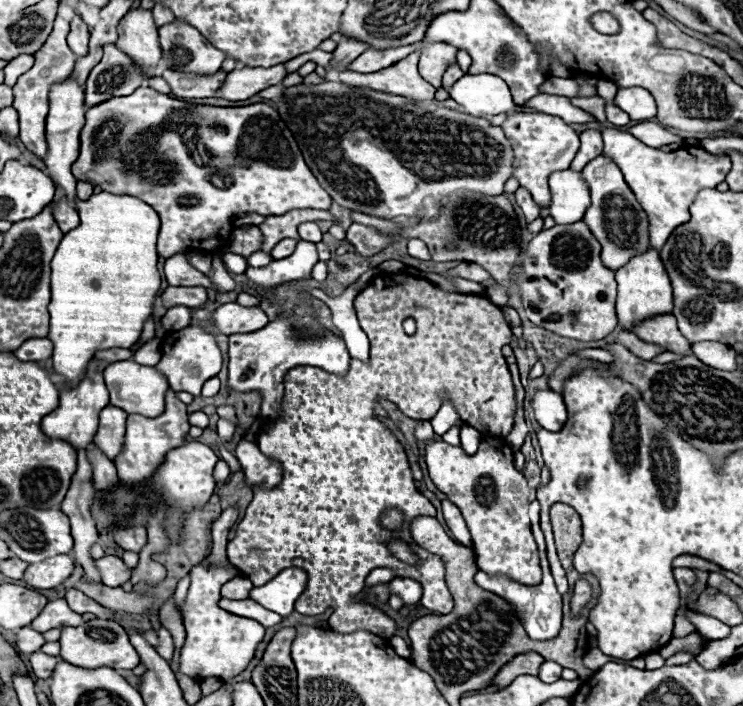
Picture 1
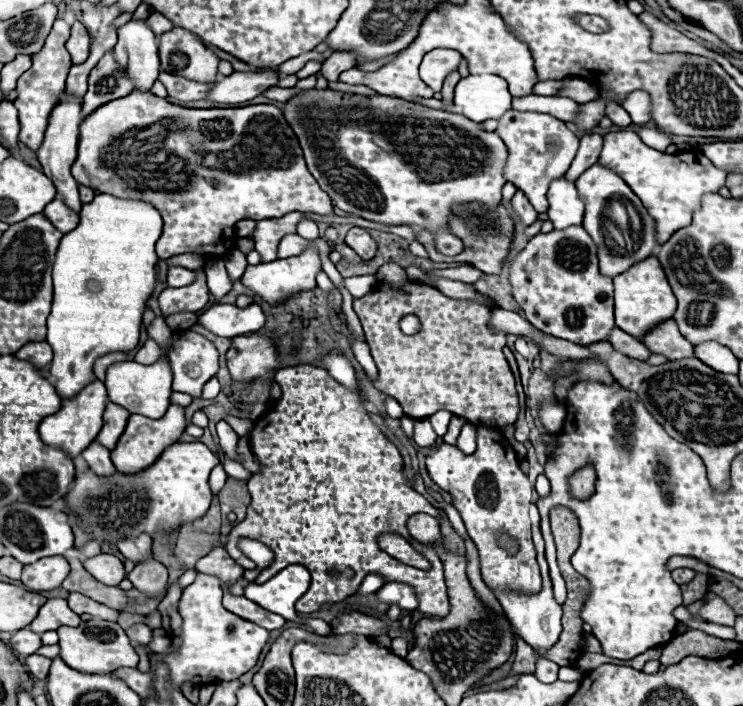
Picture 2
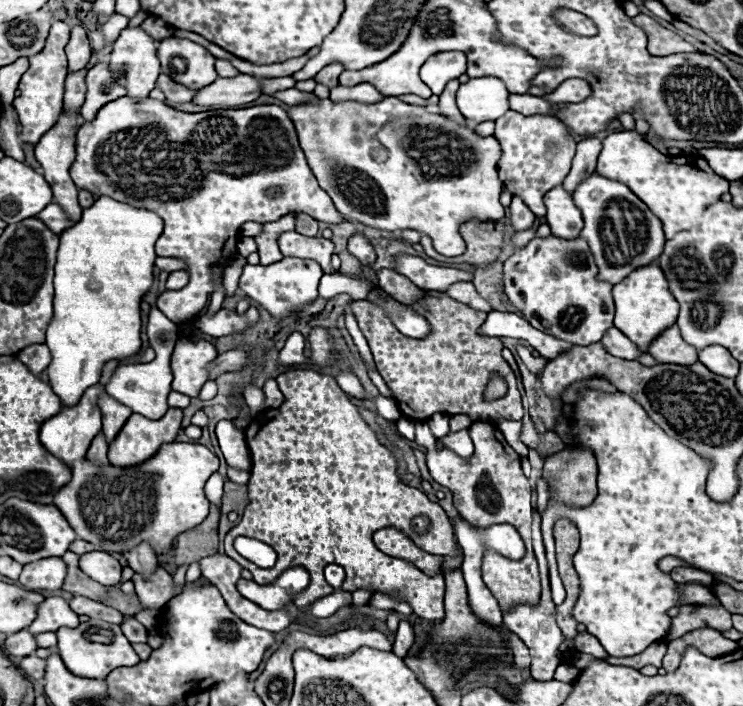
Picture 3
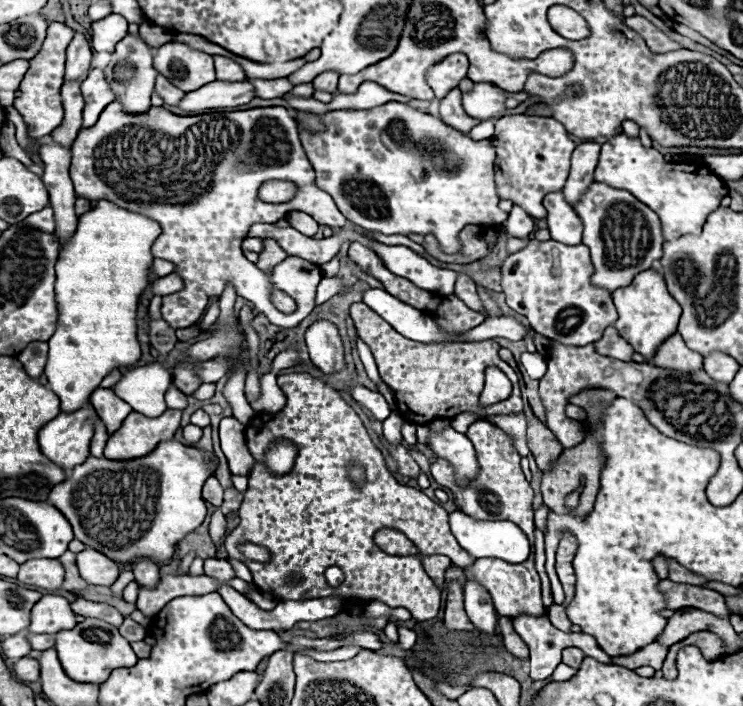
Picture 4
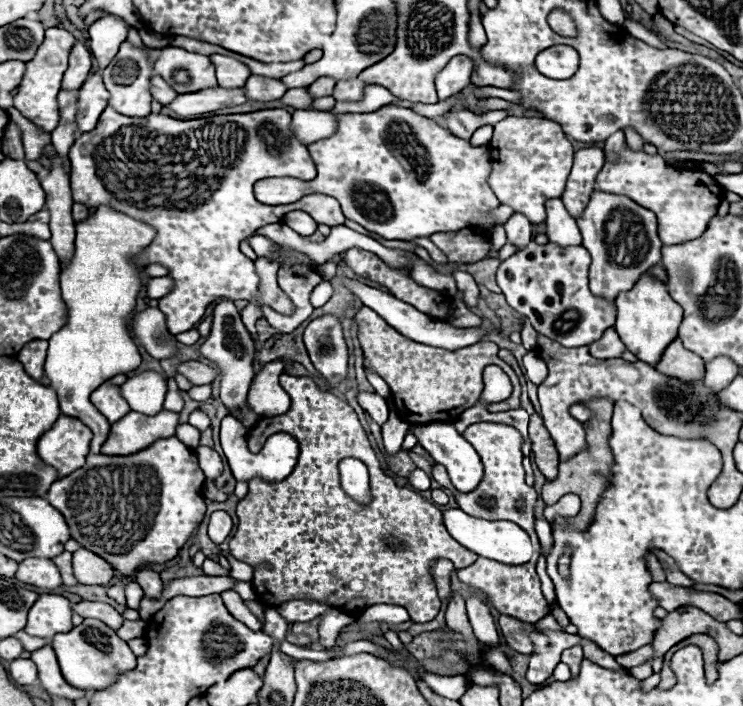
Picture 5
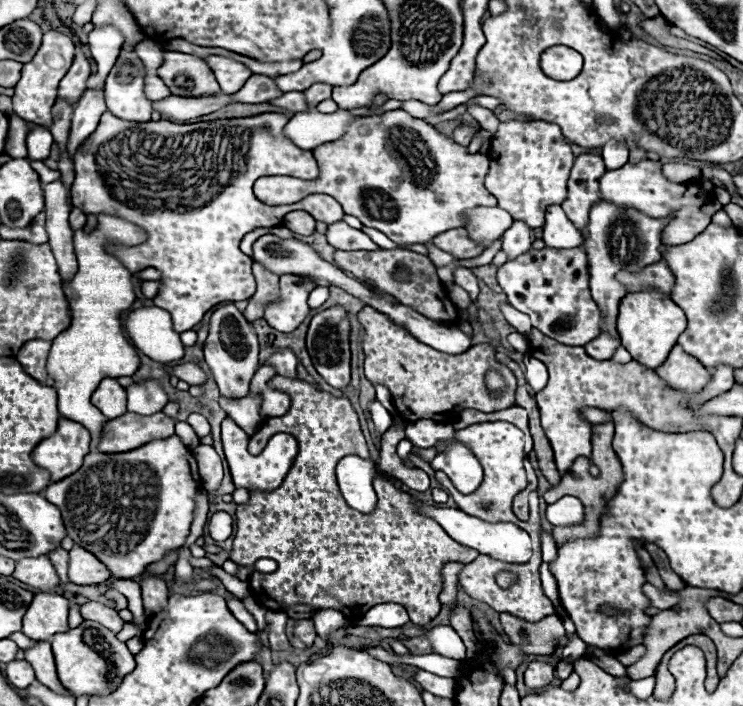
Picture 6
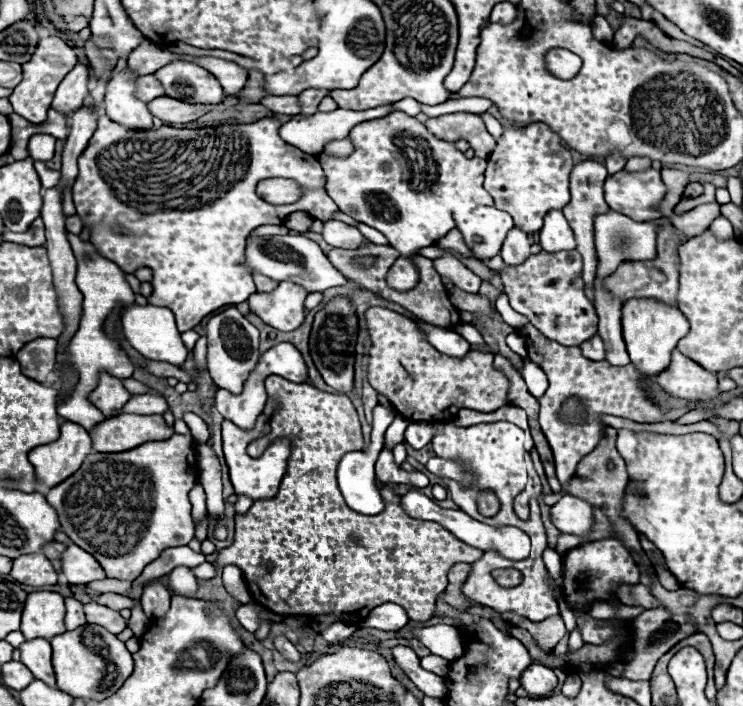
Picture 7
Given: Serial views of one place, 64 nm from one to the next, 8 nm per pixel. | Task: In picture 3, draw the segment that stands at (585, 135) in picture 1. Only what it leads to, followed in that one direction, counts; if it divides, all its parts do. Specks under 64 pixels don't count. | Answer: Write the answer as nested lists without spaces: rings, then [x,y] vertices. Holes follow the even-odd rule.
[[[586,138],[586,140],[578,142],[578,150],[572,160],[572,170],[564,178],[564,188],[568,192],[574,192],[576,186],[580,184],[580,180],[584,180],[588,176],[588,172],[592,174],[596,170],[596,160],[598,160],[600,148],[602,148],[602,140],[598,140],[598,138]]]

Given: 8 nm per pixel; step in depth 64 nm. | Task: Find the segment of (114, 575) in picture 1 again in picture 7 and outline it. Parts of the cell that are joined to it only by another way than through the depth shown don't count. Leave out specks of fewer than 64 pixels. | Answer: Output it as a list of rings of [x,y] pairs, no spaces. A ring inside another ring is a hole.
[[[70,544],[62,554],[62,574],[70,584],[90,584],[106,578],[100,564],[96,564],[96,558],[76,544]]]

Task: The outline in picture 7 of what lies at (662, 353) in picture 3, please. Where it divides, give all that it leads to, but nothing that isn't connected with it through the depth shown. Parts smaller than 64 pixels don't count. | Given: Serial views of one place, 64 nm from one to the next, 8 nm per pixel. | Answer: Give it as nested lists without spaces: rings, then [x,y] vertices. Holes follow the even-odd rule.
[[[674,352],[670,366],[656,376],[656,382],[674,398],[710,402],[720,396],[716,374],[700,368],[694,360],[688,360],[682,352]]]

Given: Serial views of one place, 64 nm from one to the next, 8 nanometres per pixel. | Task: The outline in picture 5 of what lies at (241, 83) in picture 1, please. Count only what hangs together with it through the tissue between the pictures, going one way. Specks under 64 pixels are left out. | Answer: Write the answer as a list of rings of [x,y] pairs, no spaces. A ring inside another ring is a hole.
[[[216,86],[216,88],[204,88],[200,92],[182,94],[174,102],[170,102],[168,108],[174,110],[178,118],[196,118],[204,112],[214,112],[226,106],[240,106],[244,102],[248,102],[244,86],[242,88]]]

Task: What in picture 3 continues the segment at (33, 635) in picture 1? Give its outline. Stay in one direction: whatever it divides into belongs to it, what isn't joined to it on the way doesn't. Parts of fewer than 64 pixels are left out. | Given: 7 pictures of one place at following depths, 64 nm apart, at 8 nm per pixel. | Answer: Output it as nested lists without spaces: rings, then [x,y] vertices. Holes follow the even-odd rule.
[[[20,630],[20,632],[16,632],[16,634],[10,634],[10,636],[6,638],[6,646],[4,646],[6,654],[8,654],[10,658],[14,658],[14,660],[20,660],[20,658],[24,658],[24,656],[34,654],[36,648],[38,648],[36,638],[34,638],[28,630]]]

